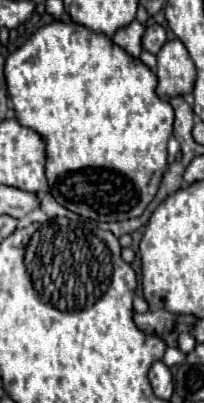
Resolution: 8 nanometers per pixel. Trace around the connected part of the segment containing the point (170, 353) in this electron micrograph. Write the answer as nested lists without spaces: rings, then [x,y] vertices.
[[[167,347],[163,356],[163,362],[171,368],[174,365],[184,363],[186,357],[187,355],[181,352],[178,348]]]

